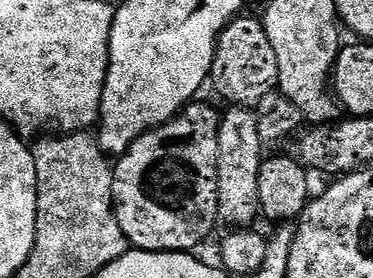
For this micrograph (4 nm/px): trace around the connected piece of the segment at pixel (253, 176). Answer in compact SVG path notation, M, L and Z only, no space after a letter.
M233 105L227 106L220 115L220 122L218 124L218 218L224 224L227 223L227 228L230 229L246 229L251 226L250 223L254 218L259 218L260 212L258 209L258 182L260 181L260 165L264 158L264 144L261 141L260 133L258 132L258 118L253 110L249 107L236 107Z

